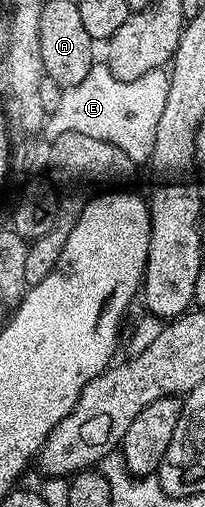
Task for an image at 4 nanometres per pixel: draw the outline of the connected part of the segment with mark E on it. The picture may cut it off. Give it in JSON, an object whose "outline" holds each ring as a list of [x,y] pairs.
{"outline":[[[93,63],[90,74],[86,74],[86,78],[78,82],[78,86],[65,88],[58,107],[47,113],[42,136],[45,136],[45,141],[51,142],[67,132],[87,134],[90,138],[98,138],[102,142],[110,142],[118,146],[118,150],[122,150],[122,154],[126,154],[126,158],[130,158],[133,165],[147,165],[151,161],[154,150],[154,130],[158,130],[158,118],[162,118],[162,109],[166,107],[168,77],[169,73],[164,68],[155,68],[150,70],[150,74],[142,74],[142,78],[119,80],[114,78],[107,63]]]}

